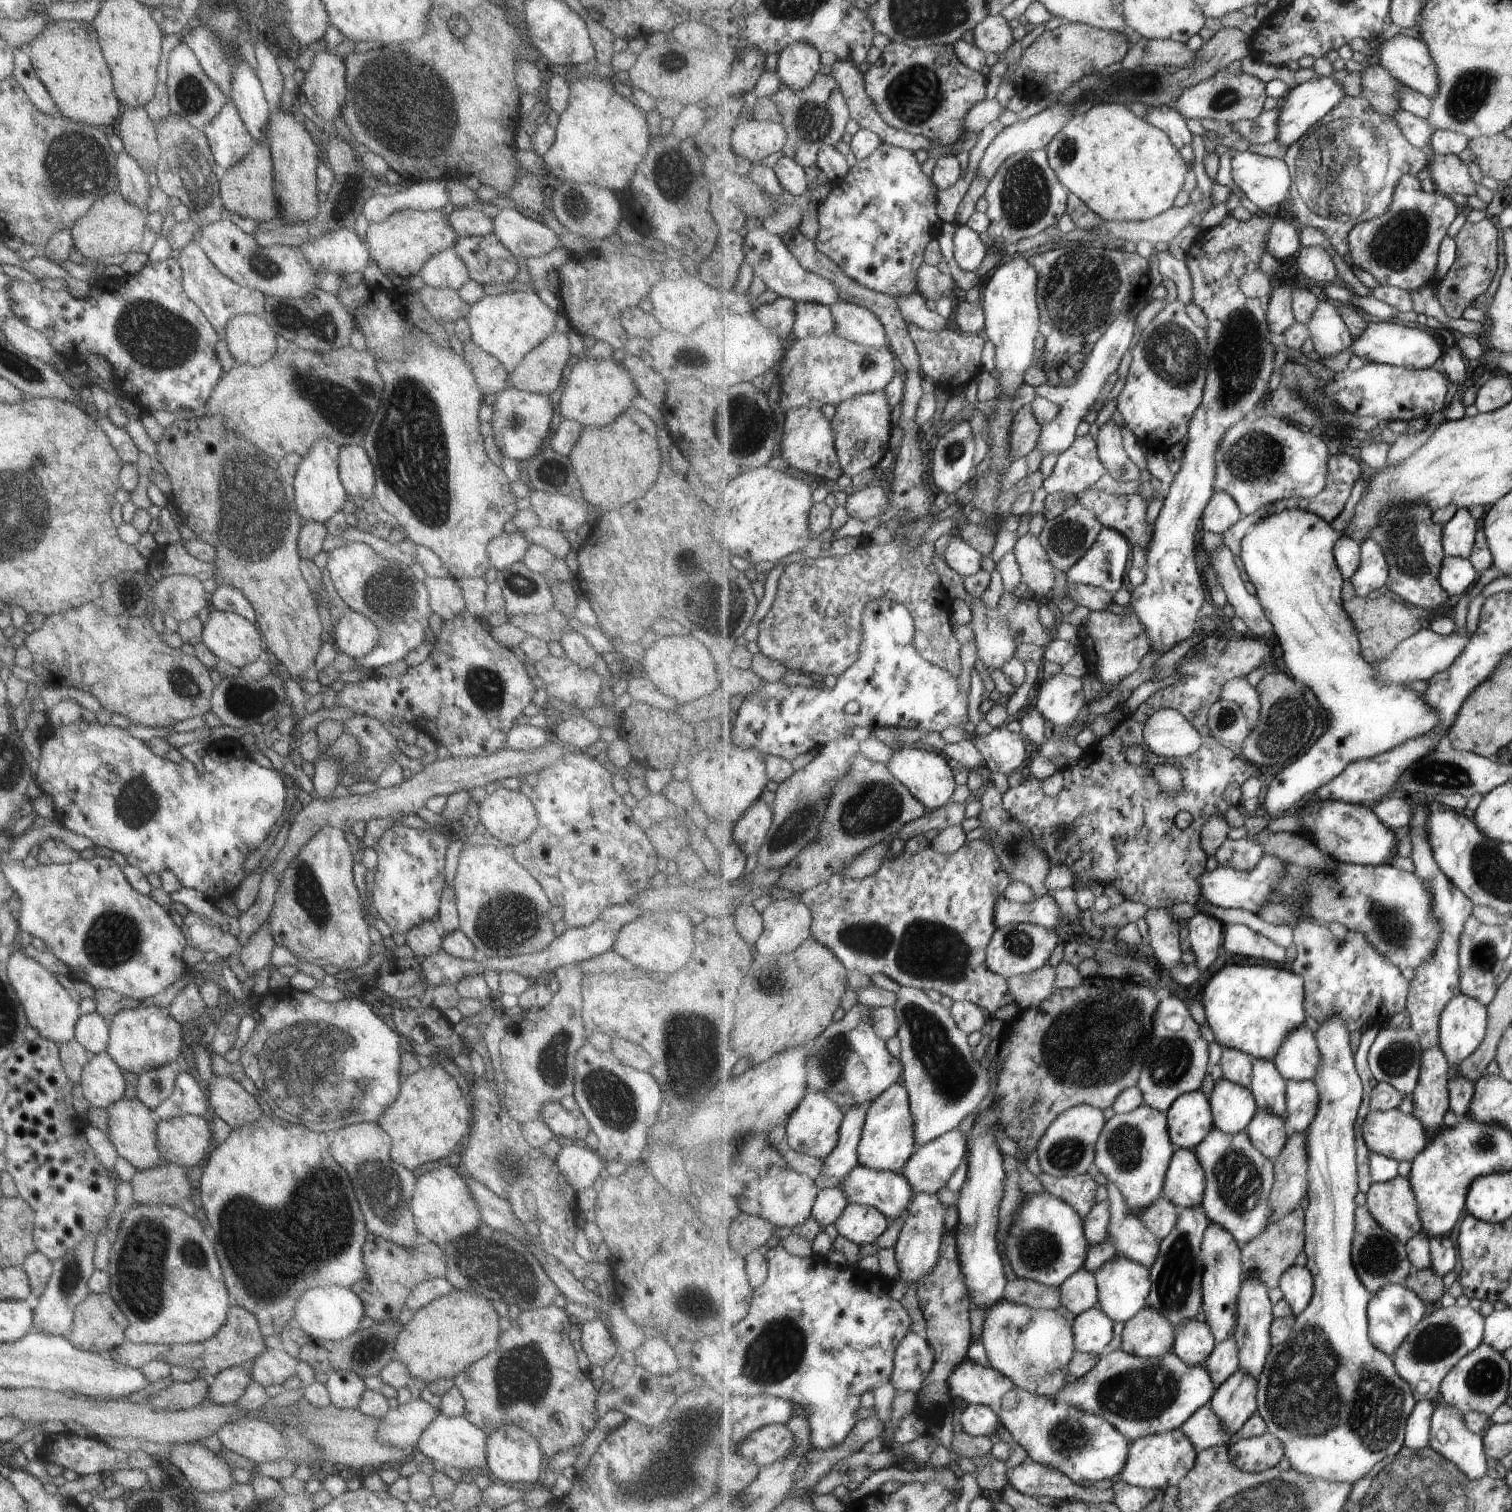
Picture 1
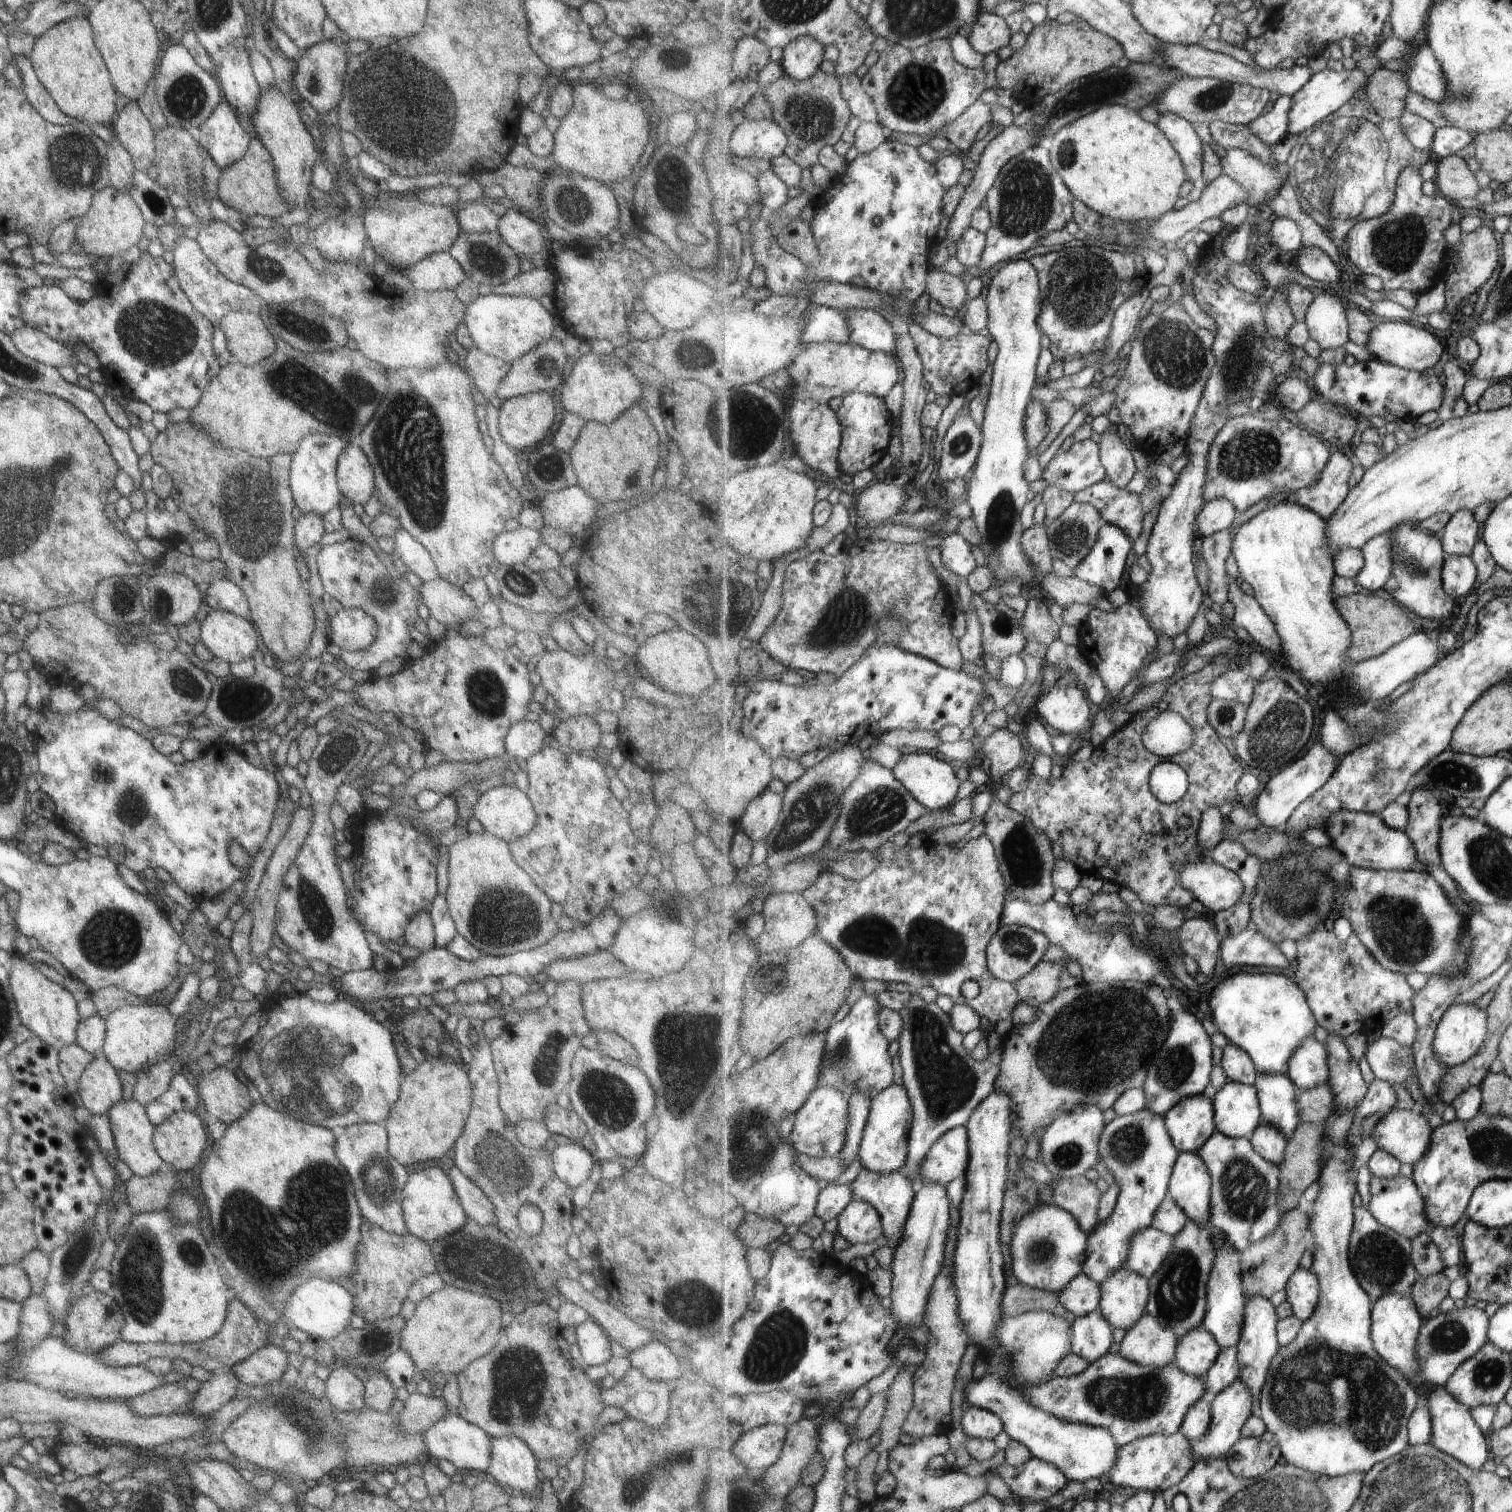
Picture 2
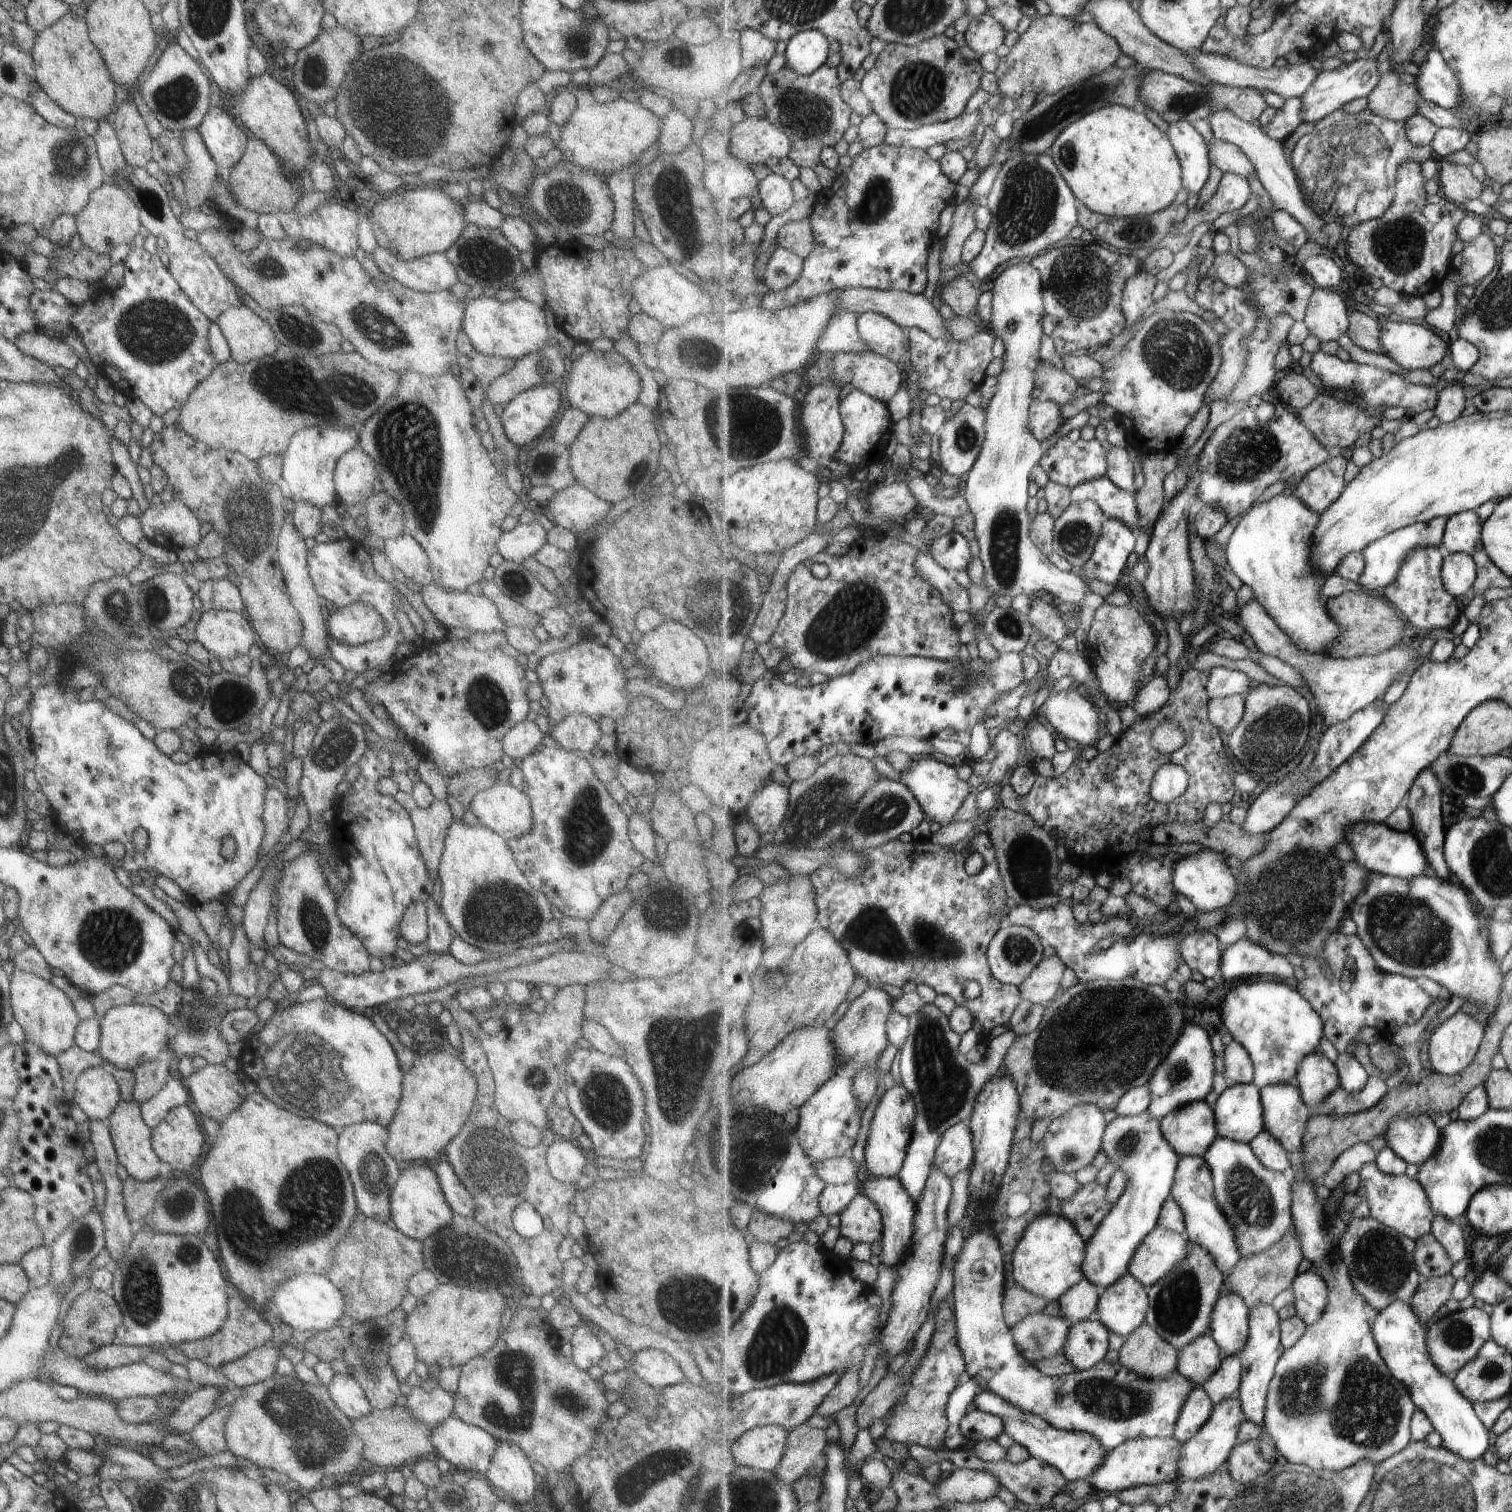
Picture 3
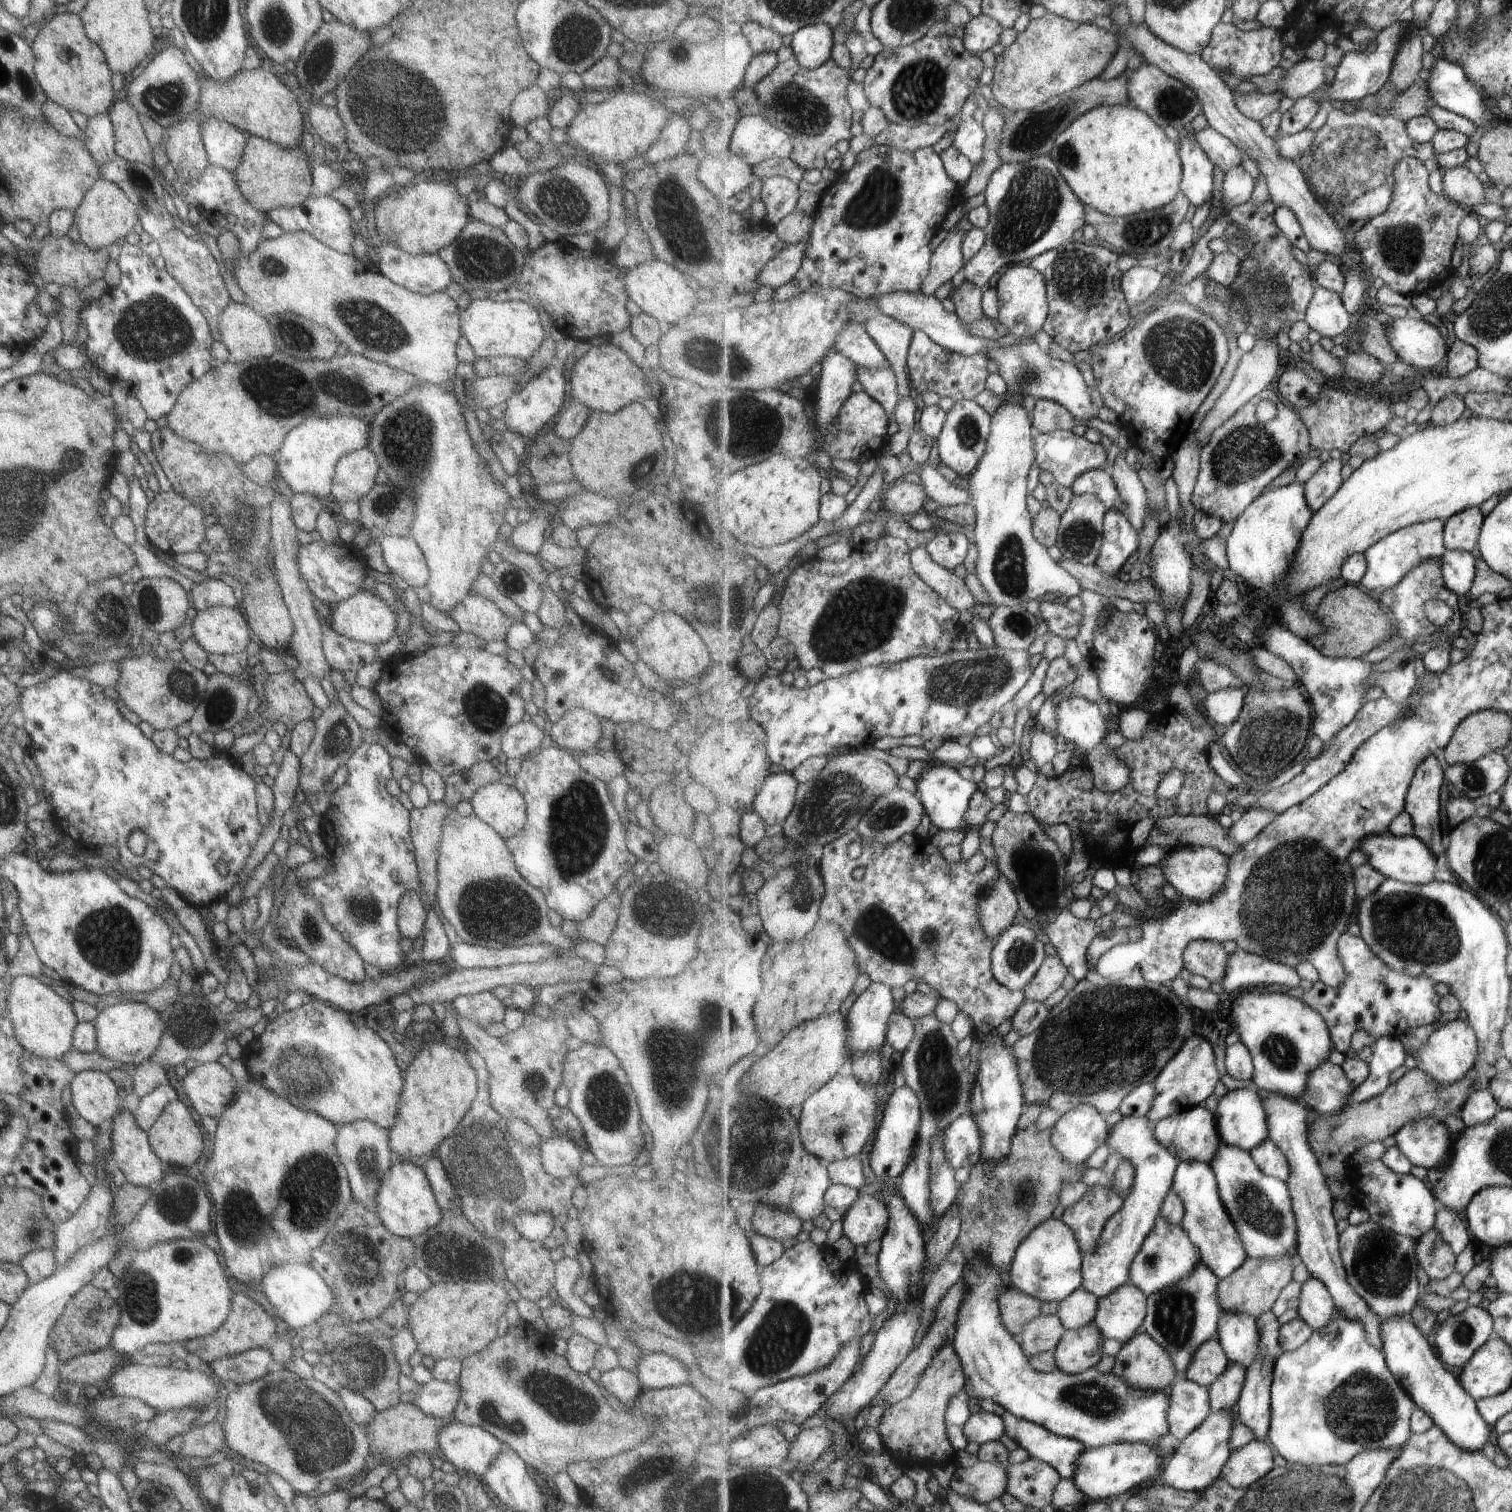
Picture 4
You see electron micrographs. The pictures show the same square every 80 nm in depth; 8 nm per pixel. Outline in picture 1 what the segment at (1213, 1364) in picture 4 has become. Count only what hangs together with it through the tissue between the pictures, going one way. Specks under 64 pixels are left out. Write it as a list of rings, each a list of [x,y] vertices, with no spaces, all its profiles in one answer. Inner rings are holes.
[[[1187,1320],[1176,1330],[1174,1354],[1188,1366],[1206,1366],[1217,1348],[1217,1340],[1204,1320]]]

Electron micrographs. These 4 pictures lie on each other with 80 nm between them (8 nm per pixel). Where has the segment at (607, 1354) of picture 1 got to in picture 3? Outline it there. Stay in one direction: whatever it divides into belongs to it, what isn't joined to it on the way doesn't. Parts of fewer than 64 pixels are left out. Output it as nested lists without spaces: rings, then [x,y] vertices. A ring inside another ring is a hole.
[[[581,1321],[573,1331],[571,1339],[571,1362],[575,1368],[583,1369],[596,1365],[597,1361],[606,1353],[602,1347],[602,1342],[593,1332],[593,1326],[585,1321]]]

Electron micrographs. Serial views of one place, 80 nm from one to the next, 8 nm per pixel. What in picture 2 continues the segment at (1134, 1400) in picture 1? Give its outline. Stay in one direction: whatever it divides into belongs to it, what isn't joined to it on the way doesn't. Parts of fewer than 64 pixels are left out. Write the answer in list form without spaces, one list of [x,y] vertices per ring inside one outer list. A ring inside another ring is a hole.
[[[1121,1352],[1107,1353],[1103,1358],[1092,1362],[1089,1368],[1074,1377],[1055,1377],[1051,1382],[1031,1387],[1022,1391],[1030,1401],[1038,1407],[1053,1413],[1062,1419],[1086,1422],[1090,1425],[1101,1425],[1108,1428],[1116,1438],[1117,1444],[1123,1448],[1134,1440],[1151,1435],[1172,1435],[1180,1430],[1188,1412],[1200,1402],[1208,1392],[1206,1377],[1200,1377],[1185,1372],[1175,1360],[1164,1367],[1142,1365],[1130,1361]]]

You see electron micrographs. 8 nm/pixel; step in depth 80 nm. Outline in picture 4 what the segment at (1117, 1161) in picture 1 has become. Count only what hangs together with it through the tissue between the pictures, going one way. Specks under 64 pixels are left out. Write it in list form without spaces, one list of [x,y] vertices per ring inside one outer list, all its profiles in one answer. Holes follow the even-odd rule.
[[[1126,1116],[1112,1126],[1112,1131],[1108,1133],[1106,1144],[1112,1152],[1120,1154],[1121,1160],[1130,1160],[1135,1167],[1136,1175],[1133,1181],[1131,1192],[1124,1198],[1123,1206],[1112,1217],[1107,1219],[1102,1232],[1102,1237],[1097,1248],[1084,1253],[1083,1273],[1084,1287],[1088,1288],[1099,1298],[1110,1295],[1117,1288],[1130,1282],[1130,1268],[1136,1259],[1137,1253],[1141,1250],[1145,1239],[1151,1234],[1156,1226],[1156,1220],[1160,1218],[1160,1212],[1165,1202],[1166,1196],[1172,1191],[1176,1170],[1180,1160],[1175,1156],[1170,1148],[1167,1148],[1154,1133],[1155,1125],[1148,1116]]]

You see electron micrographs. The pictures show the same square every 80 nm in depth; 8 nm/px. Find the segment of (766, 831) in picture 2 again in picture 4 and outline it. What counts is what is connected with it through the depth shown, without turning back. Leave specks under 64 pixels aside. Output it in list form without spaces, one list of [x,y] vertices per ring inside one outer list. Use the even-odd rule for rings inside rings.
[[[789,771],[769,775],[764,787],[755,797],[751,810],[763,817],[765,826],[785,822],[797,804],[799,783]]]

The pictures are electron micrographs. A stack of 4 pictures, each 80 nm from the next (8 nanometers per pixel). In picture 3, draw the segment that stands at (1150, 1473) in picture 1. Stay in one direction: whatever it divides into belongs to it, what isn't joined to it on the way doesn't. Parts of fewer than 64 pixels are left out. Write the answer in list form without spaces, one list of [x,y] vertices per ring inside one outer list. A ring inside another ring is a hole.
[[[1173,1436],[1171,1438],[1133,1439],[1108,1450],[1103,1464],[1087,1480],[1095,1490],[1107,1490],[1111,1494],[1141,1485],[1159,1486],[1163,1483],[1180,1481],[1180,1458],[1184,1442]]]

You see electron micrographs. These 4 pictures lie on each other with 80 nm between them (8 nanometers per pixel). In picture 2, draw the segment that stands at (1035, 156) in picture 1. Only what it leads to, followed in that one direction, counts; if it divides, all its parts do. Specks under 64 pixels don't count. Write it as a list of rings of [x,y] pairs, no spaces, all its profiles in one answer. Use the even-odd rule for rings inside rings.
[[[1048,145],[1027,149],[1012,158],[1005,164],[986,196],[993,224],[986,232],[986,249],[978,266],[985,272],[991,266],[1005,260],[1011,261],[1023,252],[1031,253],[1045,234],[1061,230],[1069,220],[1074,220],[1074,200],[1074,194],[1052,163]]]

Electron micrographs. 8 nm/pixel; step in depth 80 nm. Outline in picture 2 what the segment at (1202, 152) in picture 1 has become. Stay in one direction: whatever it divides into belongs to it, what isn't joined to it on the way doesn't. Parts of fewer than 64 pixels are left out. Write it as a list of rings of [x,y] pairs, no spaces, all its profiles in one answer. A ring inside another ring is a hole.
[[[1223,174],[1208,183],[1204,181],[1201,196],[1196,201],[1189,202],[1182,209],[1166,212],[1150,226],[1150,236],[1147,235],[1146,238],[1155,238],[1155,240],[1161,240],[1167,244],[1177,242],[1182,236],[1185,236],[1185,232],[1199,228],[1199,224],[1203,224],[1205,220],[1209,220],[1213,216],[1219,217],[1223,212],[1227,214],[1227,210],[1237,206],[1239,202],[1246,203],[1247,199],[1248,190],[1229,175]]]

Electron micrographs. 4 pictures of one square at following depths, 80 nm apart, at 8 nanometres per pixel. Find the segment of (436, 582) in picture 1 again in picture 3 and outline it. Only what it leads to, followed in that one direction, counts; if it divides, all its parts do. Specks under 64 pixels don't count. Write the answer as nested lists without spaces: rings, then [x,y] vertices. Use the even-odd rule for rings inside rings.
[[[433,582],[422,586],[419,594],[423,604],[431,612],[436,622],[443,625],[447,630],[452,628],[468,628],[472,632],[484,633],[501,631],[505,627],[495,605],[483,594],[472,595],[465,591],[446,591]]]

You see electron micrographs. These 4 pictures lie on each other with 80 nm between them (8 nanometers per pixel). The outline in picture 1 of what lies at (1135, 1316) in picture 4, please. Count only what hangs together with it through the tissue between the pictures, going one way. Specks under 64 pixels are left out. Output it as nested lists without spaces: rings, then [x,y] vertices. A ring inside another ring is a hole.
[[[1117,1256],[1117,1260],[1111,1260],[1101,1272],[1095,1274],[1099,1288],[1099,1307],[1113,1322],[1127,1322],[1133,1320],[1139,1312],[1149,1308],[1149,1296],[1152,1292],[1152,1276],[1149,1268],[1131,1260],[1129,1256]]]

